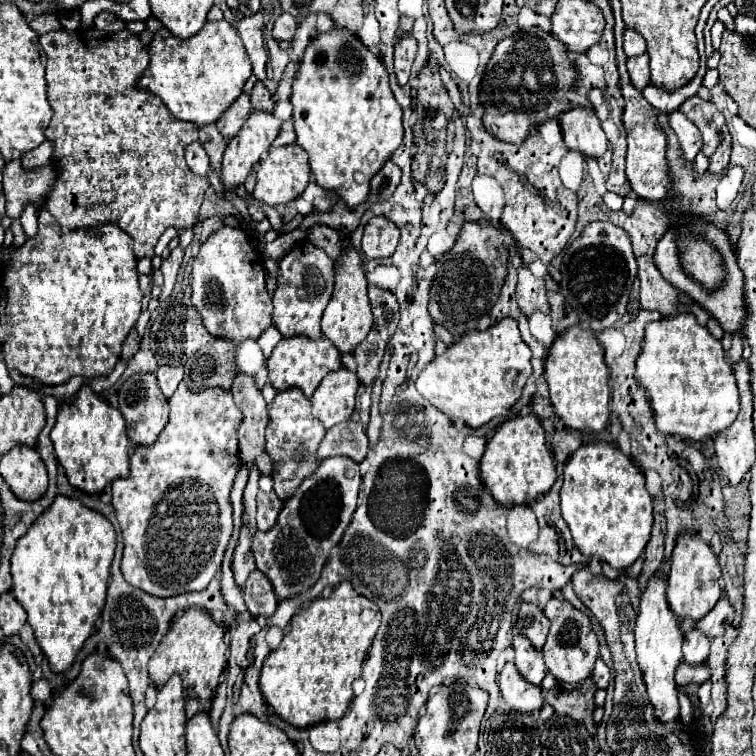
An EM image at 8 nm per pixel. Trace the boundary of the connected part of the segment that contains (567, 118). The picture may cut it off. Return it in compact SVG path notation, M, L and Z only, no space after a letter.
M591 106L571 108L561 118L561 128L563 128L565 146L569 150L581 152L585 158L601 158L609 148L607 136Z

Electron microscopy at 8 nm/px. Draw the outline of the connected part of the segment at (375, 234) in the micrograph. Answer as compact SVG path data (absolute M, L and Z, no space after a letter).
M373 216L365 224L361 252L365 254L365 258L387 258L393 254L397 242L399 242L399 228L383 216Z

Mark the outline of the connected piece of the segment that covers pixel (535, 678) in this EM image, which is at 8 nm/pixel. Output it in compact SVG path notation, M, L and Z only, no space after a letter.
M517 634L513 638L513 648L515 648L515 666L519 668L519 674L527 682L539 686L541 680L547 674L547 668L545 668L541 652L537 652L533 648L533 644L525 636L521 636L521 634Z

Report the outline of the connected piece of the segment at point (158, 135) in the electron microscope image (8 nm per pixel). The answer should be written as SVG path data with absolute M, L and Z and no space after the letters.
M89 28L83 32L49 32L39 38L47 54L47 96L53 118L45 136L55 142L53 168L57 174L45 208L53 218L69 228L91 228L99 224L117 224L135 242L137 258L151 258L159 236L167 228L193 228L199 206L207 190L207 180L195 176L183 158L185 146L197 140L197 126L171 116L167 106L147 90L137 88L137 74L149 64L147 46L131 32L101 32Z

